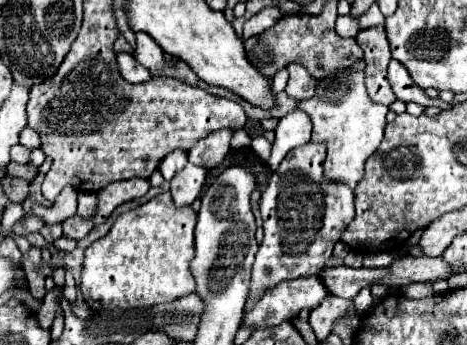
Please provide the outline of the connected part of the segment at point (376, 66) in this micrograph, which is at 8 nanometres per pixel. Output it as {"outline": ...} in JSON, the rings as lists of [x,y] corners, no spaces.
{"outline":[[[383,27],[365,29],[359,31],[355,37],[359,47],[363,49],[363,61],[365,61],[365,83],[367,93],[375,103],[389,105],[397,97],[393,95],[389,81],[387,81],[387,63],[391,61],[391,49],[387,43],[387,35]]]}

